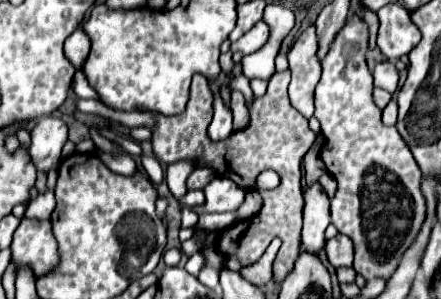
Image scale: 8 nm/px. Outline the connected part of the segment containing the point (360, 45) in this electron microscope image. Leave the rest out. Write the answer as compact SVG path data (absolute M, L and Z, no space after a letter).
M347 17L341 31L335 35L329 45L327 55L323 57L323 75L315 89L315 117L321 123L321 133L325 137L321 159L327 171L337 181L337 193L331 199L331 223L339 233L347 235L355 247L355 265L353 269L365 281L381 277L389 279L403 253L413 245L423 221L425 221L425 197L421 195L421 171L401 139L397 127L385 127L381 123L381 109L373 101L373 77L367 67L369 51L369 25L359 17Z

